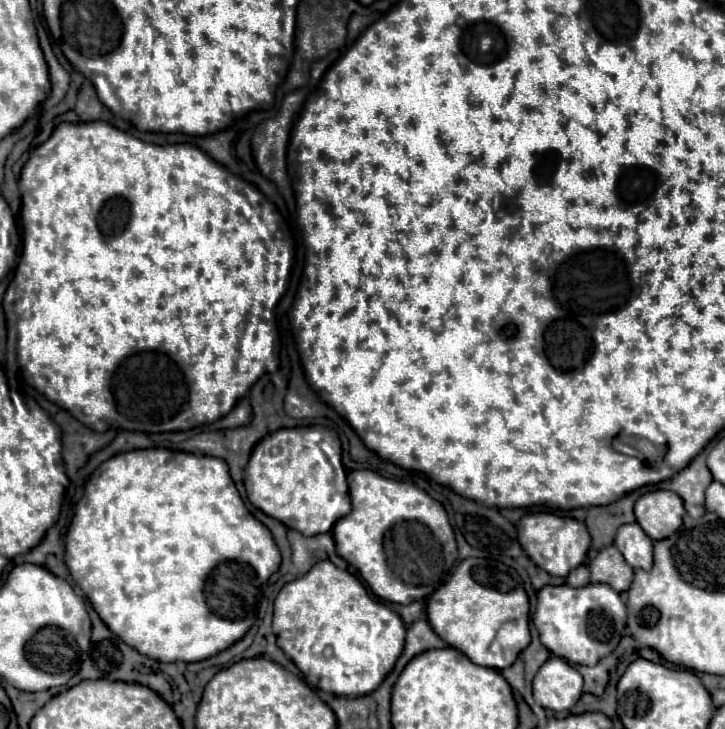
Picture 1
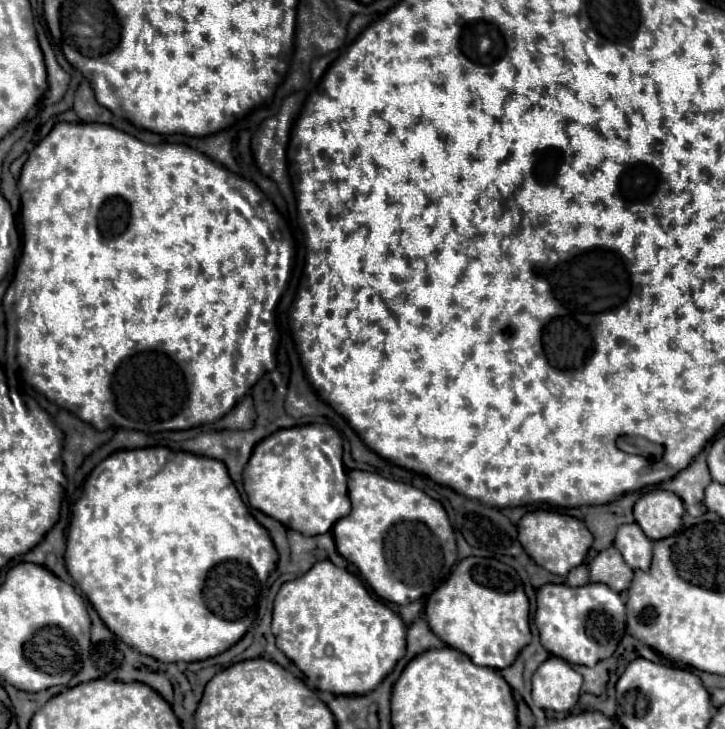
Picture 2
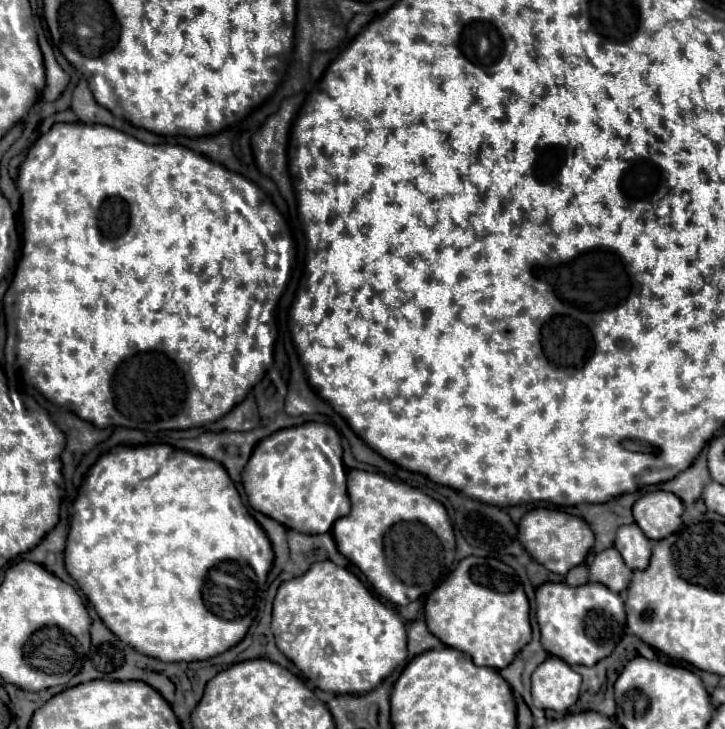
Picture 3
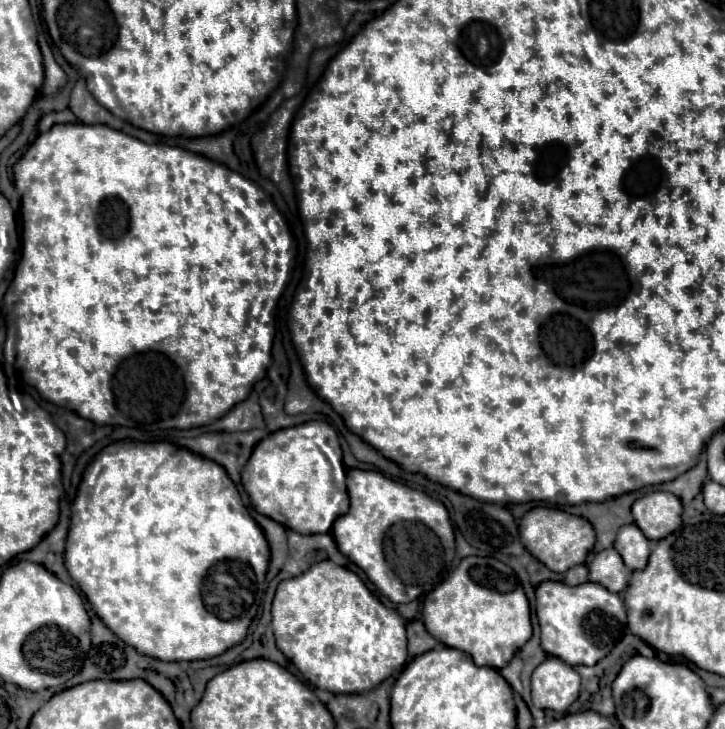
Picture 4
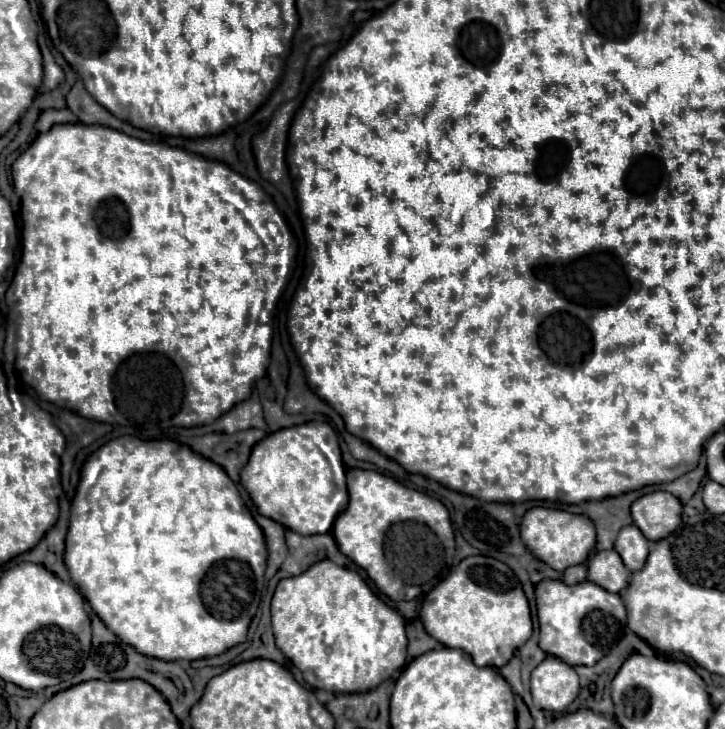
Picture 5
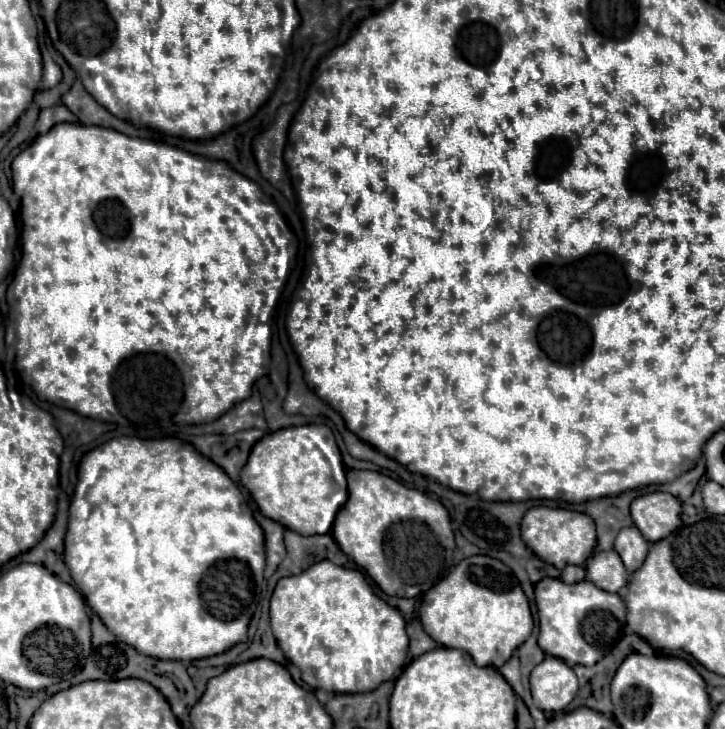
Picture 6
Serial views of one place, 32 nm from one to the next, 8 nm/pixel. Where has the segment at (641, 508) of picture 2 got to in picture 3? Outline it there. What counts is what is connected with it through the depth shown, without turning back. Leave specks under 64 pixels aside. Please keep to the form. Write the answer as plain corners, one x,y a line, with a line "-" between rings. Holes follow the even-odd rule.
650,492
636,500
634,520
650,540
662,540
676,532
682,524
682,500
672,492

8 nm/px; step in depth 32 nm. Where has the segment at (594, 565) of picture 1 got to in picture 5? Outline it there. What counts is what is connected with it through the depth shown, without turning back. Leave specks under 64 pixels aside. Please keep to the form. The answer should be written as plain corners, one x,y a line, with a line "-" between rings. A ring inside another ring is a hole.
616,550
596,552
588,562
588,580
608,592
620,592
622,588
626,588
628,576
630,572

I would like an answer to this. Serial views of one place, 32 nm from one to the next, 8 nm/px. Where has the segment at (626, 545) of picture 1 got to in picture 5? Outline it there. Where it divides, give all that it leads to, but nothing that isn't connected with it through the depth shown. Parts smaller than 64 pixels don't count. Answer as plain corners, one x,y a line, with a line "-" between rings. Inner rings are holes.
630,524
630,526
624,526
618,532
618,538
614,542
614,550
622,556
626,568
634,572
634,570
640,570
646,564
648,540
640,532
640,528

